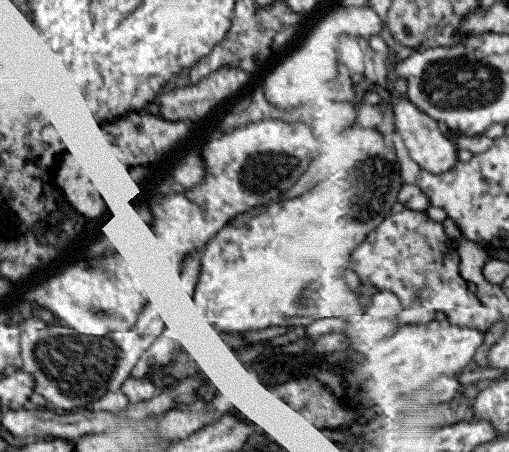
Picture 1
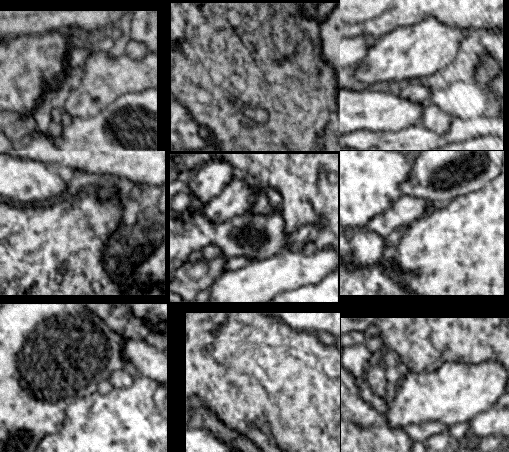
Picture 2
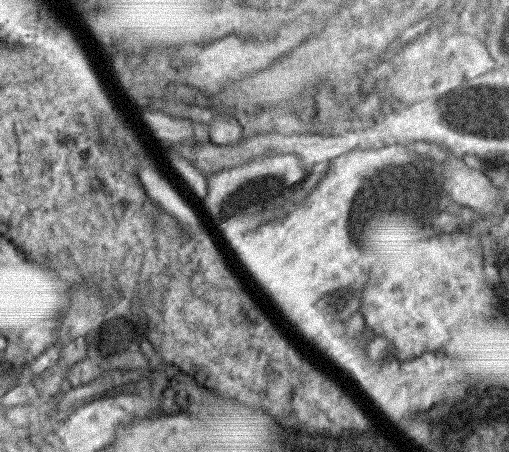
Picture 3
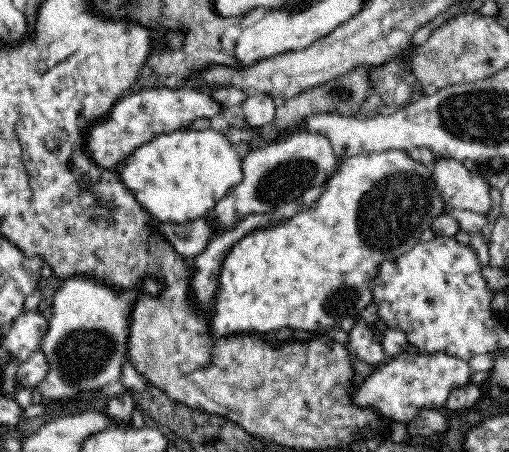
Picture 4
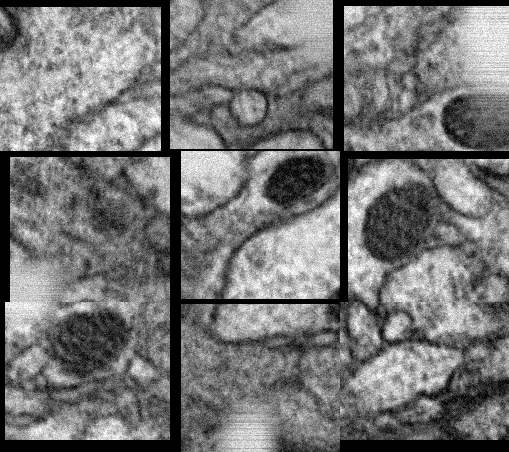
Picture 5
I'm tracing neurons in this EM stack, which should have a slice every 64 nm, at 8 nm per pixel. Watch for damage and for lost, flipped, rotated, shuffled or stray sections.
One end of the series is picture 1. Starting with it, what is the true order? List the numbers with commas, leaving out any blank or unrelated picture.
1, 5, 4, 3, 2

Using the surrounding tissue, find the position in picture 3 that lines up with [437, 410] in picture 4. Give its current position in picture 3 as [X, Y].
[422, 416]

